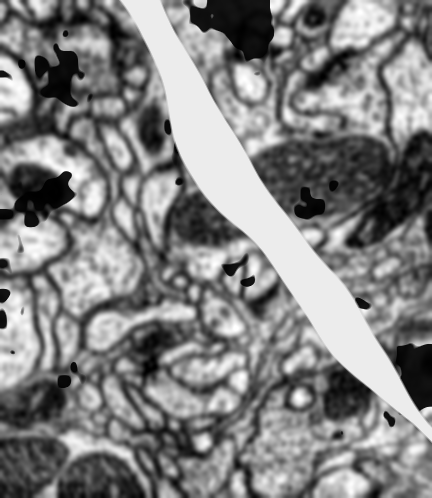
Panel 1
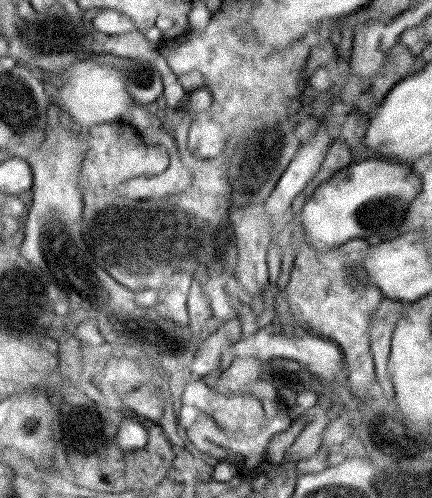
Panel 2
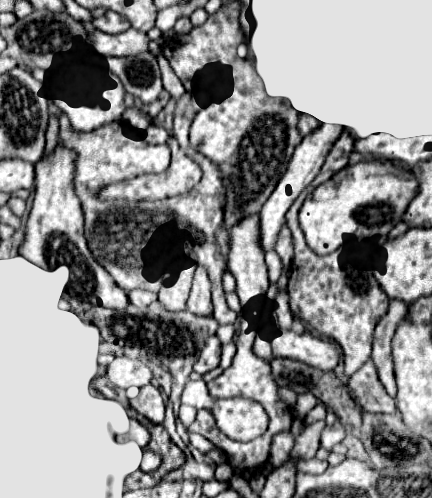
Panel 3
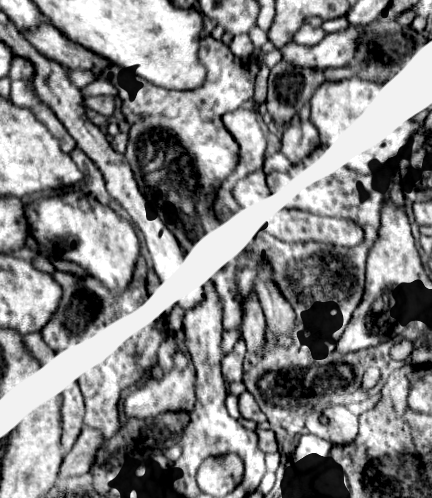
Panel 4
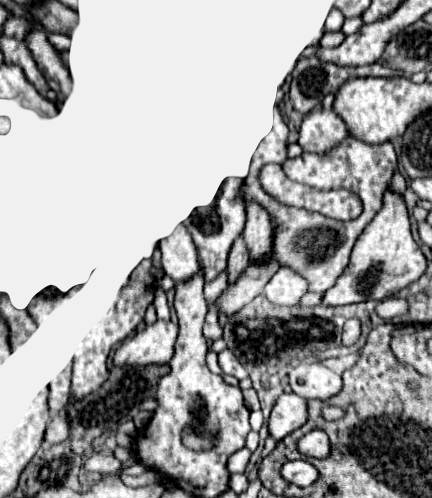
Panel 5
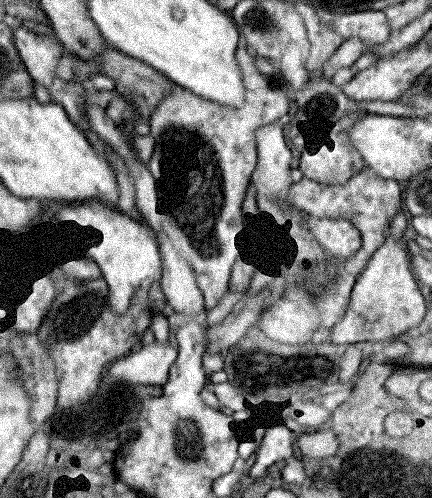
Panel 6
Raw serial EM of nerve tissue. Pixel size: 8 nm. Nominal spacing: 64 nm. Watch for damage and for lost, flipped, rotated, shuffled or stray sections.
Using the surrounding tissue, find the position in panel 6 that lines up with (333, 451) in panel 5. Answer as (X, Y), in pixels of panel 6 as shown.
(314, 481)

